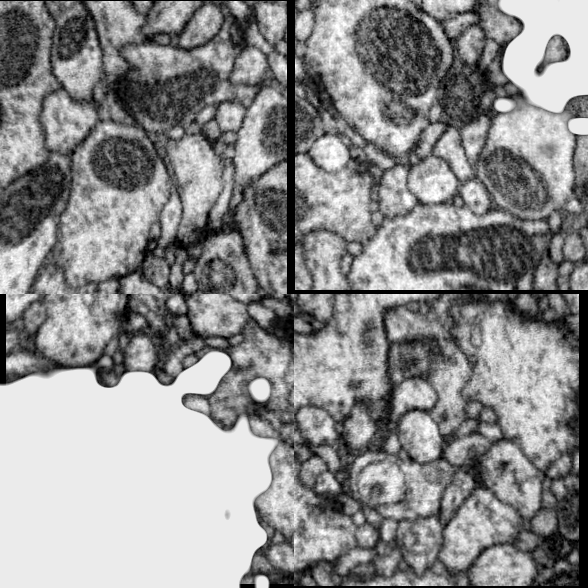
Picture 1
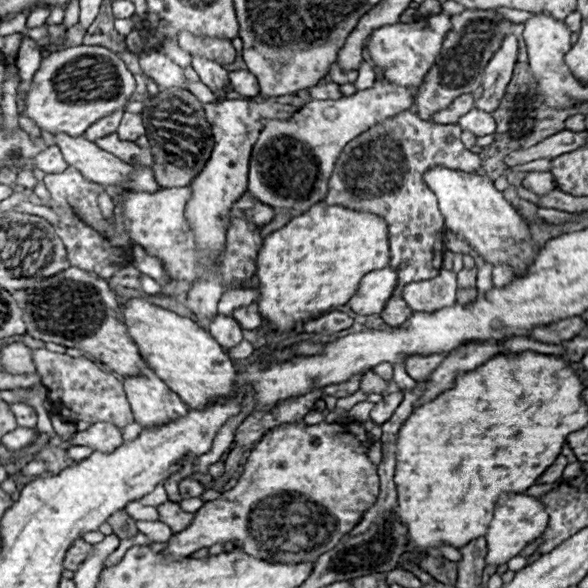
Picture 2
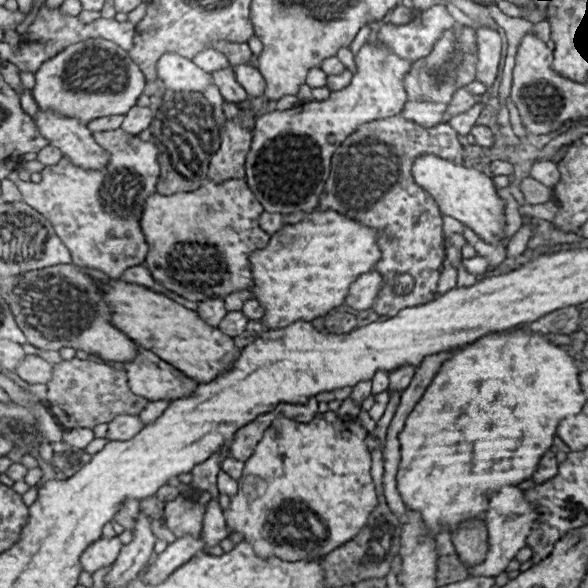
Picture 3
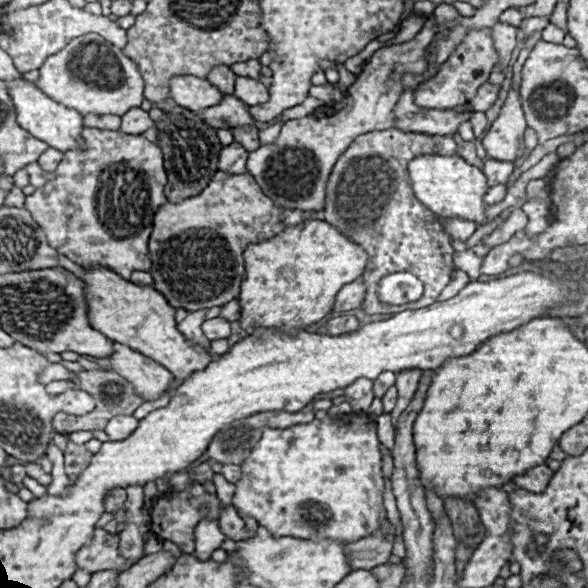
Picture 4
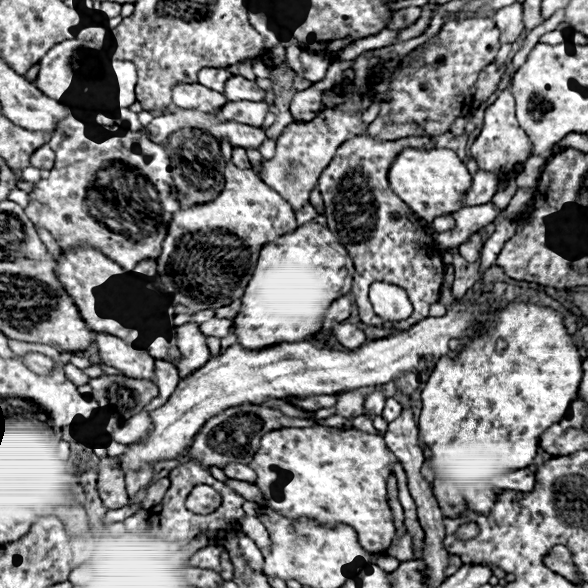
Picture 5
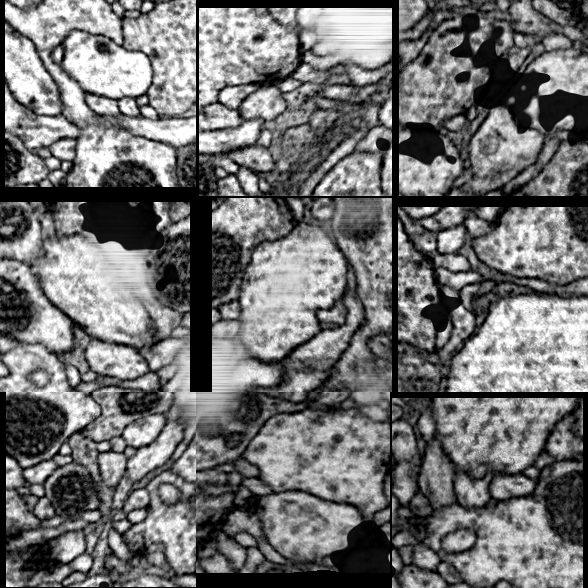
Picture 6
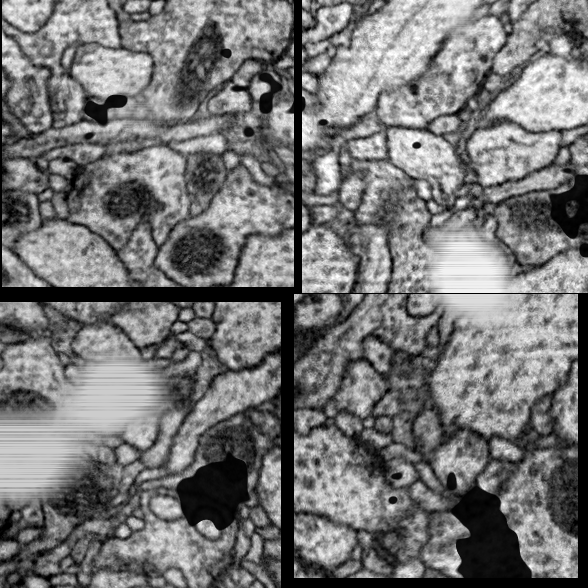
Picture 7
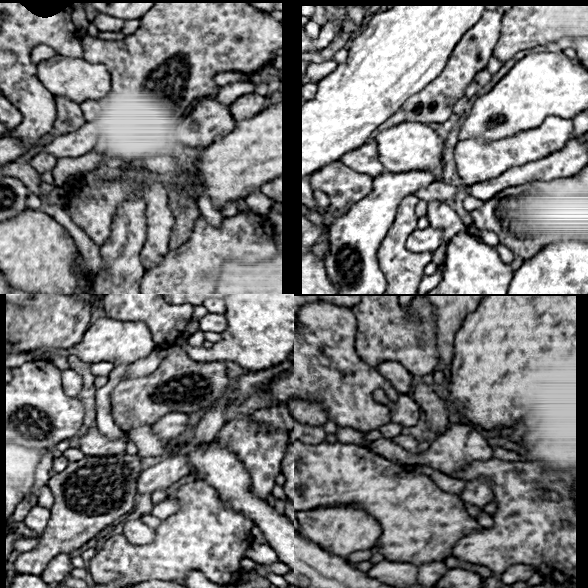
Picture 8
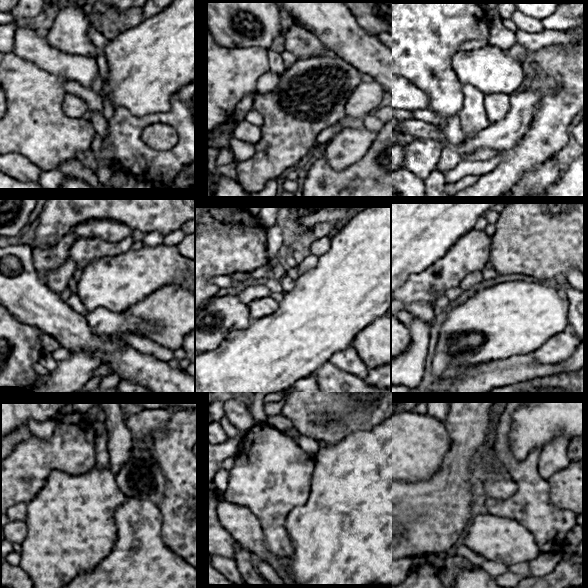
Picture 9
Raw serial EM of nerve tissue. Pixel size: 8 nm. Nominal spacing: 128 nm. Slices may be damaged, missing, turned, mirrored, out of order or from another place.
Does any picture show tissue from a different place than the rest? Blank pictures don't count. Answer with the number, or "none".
1

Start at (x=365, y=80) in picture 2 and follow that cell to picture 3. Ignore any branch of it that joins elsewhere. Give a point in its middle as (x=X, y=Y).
(x=362, y=38)

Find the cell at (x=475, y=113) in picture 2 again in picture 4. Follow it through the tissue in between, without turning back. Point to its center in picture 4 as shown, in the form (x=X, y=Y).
(x=503, y=139)

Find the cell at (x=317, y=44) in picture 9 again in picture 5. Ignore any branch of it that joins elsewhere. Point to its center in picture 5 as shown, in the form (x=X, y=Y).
(x=112, y=486)

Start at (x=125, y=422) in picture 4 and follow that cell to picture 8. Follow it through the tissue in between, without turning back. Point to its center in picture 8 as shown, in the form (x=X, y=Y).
(x=169, y=426)

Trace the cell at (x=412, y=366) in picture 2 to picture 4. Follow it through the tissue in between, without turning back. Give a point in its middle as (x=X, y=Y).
(x=407, y=381)

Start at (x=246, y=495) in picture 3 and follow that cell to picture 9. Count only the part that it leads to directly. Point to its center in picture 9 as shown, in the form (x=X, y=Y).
(x=36, y=126)

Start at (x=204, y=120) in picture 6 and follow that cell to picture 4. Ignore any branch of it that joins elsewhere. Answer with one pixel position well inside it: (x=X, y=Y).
(x=196, y=94)

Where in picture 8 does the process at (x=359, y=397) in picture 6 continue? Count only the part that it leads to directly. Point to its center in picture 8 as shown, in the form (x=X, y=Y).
(x=346, y=435)

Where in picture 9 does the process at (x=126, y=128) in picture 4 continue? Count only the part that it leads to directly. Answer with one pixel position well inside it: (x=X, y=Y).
(x=497, y=105)

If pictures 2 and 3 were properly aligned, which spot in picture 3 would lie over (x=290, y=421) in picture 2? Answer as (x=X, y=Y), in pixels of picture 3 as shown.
(x=297, y=416)

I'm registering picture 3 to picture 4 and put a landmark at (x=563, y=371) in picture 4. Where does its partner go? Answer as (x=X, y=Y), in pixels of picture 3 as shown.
(x=554, y=371)

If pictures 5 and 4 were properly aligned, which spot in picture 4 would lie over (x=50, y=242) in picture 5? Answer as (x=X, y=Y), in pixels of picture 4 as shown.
(x=57, y=248)

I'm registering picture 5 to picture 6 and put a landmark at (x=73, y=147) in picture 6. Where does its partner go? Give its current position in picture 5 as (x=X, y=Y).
(x=55, y=160)

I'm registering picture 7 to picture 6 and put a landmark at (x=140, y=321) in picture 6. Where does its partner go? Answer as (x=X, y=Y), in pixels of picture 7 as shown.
(x=136, y=316)

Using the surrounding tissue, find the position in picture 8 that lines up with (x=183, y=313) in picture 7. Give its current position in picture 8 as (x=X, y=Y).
(x=195, y=312)

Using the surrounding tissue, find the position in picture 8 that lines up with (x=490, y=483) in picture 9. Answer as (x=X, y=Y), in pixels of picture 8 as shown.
(x=95, y=280)

